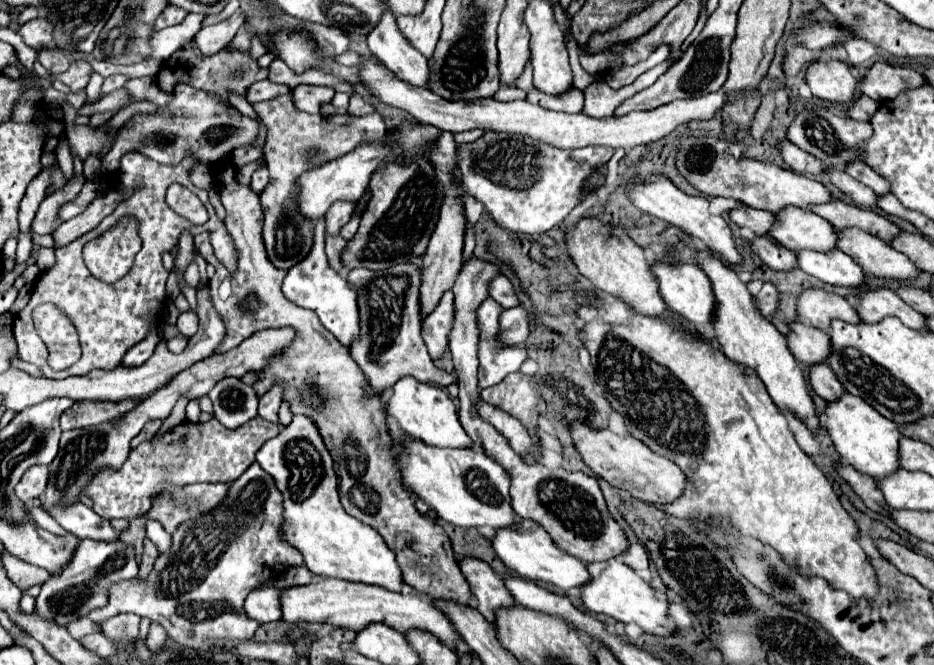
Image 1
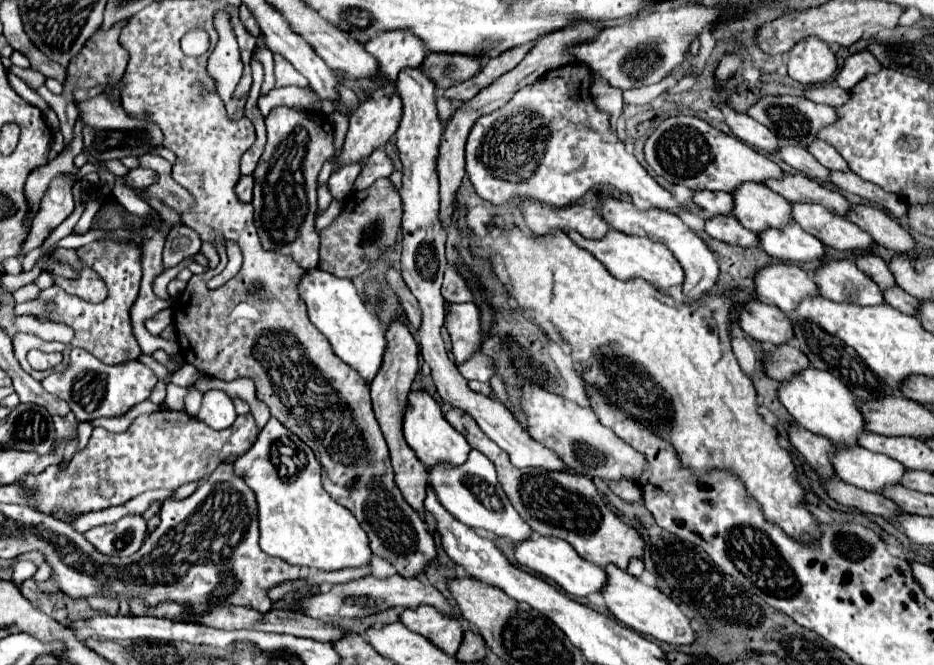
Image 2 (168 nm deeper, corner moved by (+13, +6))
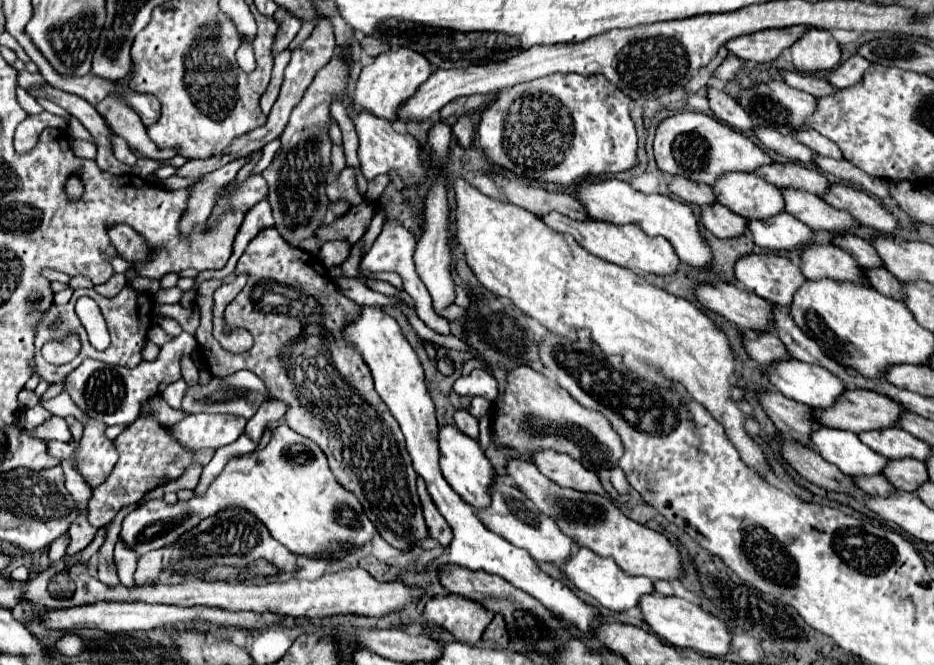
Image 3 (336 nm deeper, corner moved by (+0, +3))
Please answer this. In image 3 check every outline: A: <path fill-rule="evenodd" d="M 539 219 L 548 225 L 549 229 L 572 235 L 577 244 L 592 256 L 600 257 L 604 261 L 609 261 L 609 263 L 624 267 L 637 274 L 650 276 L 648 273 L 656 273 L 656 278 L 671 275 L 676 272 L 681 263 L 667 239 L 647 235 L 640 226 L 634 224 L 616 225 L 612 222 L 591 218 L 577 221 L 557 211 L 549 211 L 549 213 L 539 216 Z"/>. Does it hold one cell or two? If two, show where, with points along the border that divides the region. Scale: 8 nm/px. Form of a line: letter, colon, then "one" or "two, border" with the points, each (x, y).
A: one

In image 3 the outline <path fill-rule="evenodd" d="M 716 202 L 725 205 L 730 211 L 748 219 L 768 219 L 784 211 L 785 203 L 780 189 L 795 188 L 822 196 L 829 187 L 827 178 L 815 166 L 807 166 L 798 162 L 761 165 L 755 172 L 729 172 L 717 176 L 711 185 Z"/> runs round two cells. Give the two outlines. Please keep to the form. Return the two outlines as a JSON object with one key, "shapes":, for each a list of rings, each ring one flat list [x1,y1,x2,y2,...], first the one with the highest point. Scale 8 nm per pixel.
{"shapes":[[[772,161,768,165,761,165,755,171,756,176,762,177,777,187,801,189,816,196,822,196,829,187,827,178,815,166,807,166,798,162,777,163]],[[729,172,711,185,716,202,748,219,768,219,784,211,781,191,755,172]]]}

